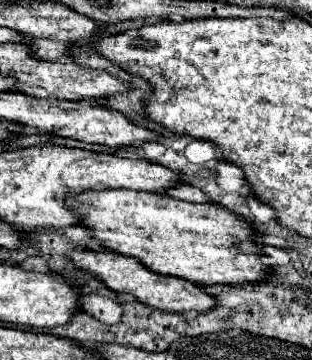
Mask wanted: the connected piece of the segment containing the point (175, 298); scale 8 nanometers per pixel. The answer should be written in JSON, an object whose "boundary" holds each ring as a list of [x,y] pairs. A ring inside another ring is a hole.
{"boundary":[[[69,252],[69,258],[79,266],[89,270],[91,274],[97,274],[111,290],[123,292],[123,294],[133,294],[137,296],[139,302],[149,304],[157,310],[163,312],[209,312],[215,308],[217,300],[209,292],[205,292],[203,286],[177,278],[177,276],[163,276],[147,266],[143,266],[137,258],[133,256],[121,256],[121,254],[105,254],[105,252]]]}

